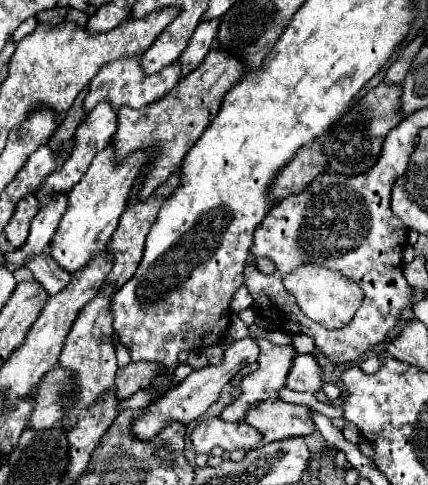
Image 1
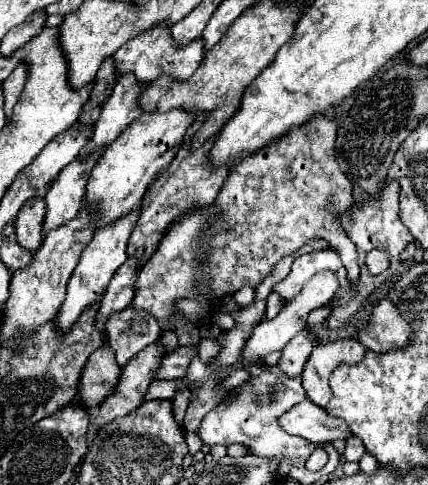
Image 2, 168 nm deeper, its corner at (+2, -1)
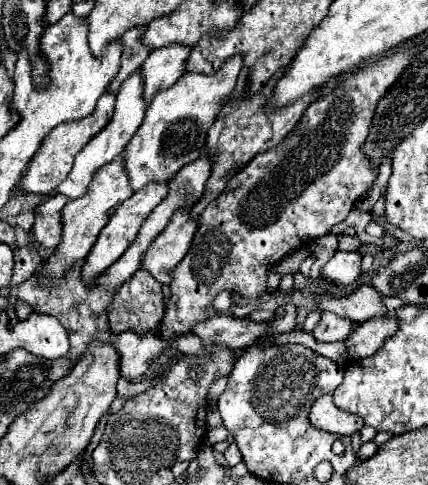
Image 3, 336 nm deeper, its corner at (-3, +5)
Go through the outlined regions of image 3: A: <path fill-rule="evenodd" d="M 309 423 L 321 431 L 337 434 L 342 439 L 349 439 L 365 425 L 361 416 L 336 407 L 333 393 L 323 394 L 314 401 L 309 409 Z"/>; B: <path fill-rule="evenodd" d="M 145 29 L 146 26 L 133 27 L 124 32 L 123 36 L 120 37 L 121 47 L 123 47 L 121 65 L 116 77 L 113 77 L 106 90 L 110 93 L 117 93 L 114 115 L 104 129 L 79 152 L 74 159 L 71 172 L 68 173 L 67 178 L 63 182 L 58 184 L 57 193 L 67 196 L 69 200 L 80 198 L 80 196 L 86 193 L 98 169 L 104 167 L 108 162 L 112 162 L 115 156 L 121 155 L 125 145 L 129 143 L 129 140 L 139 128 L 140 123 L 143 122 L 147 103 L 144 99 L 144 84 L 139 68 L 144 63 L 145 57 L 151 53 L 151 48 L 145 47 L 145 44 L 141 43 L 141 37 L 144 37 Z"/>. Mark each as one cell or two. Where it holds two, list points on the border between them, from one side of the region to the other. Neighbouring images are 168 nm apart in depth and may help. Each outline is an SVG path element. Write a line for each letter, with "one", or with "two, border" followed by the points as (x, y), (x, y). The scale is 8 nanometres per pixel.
A: one
B: two, border (138, 70), (136, 69), (119, 86), (118, 92)

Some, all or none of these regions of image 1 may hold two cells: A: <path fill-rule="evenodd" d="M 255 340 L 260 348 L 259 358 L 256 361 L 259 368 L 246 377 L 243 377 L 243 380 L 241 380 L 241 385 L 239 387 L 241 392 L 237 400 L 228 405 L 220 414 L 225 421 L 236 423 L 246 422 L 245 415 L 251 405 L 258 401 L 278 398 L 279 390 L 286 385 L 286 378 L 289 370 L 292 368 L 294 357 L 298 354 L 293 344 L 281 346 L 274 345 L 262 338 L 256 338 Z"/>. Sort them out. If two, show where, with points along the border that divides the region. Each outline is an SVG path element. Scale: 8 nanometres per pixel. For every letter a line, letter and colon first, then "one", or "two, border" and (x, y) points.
A: one

